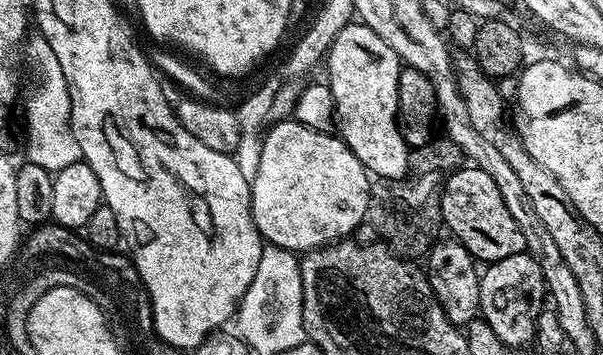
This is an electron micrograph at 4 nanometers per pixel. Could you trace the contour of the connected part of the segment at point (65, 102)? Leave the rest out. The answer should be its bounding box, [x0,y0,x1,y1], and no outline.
[24,31,82,175]

